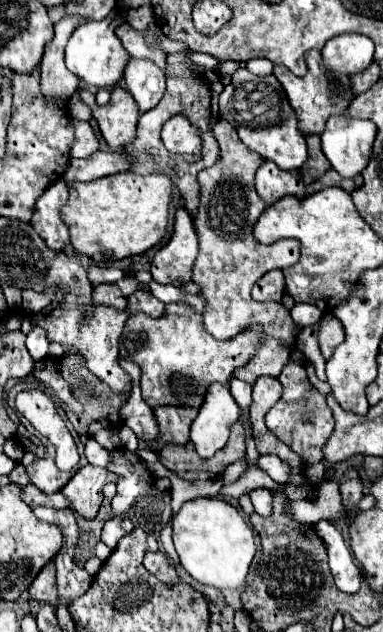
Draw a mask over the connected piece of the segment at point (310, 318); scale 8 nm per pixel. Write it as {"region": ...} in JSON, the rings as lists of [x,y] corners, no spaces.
{"region":[[[294,305],[292,307],[292,319],[294,319],[294,323],[296,325],[300,325],[300,327],[310,327],[310,325],[314,325],[314,323],[318,323],[320,321],[320,317],[322,317],[322,311],[320,309],[314,309],[314,307],[310,307],[310,305]]]}

